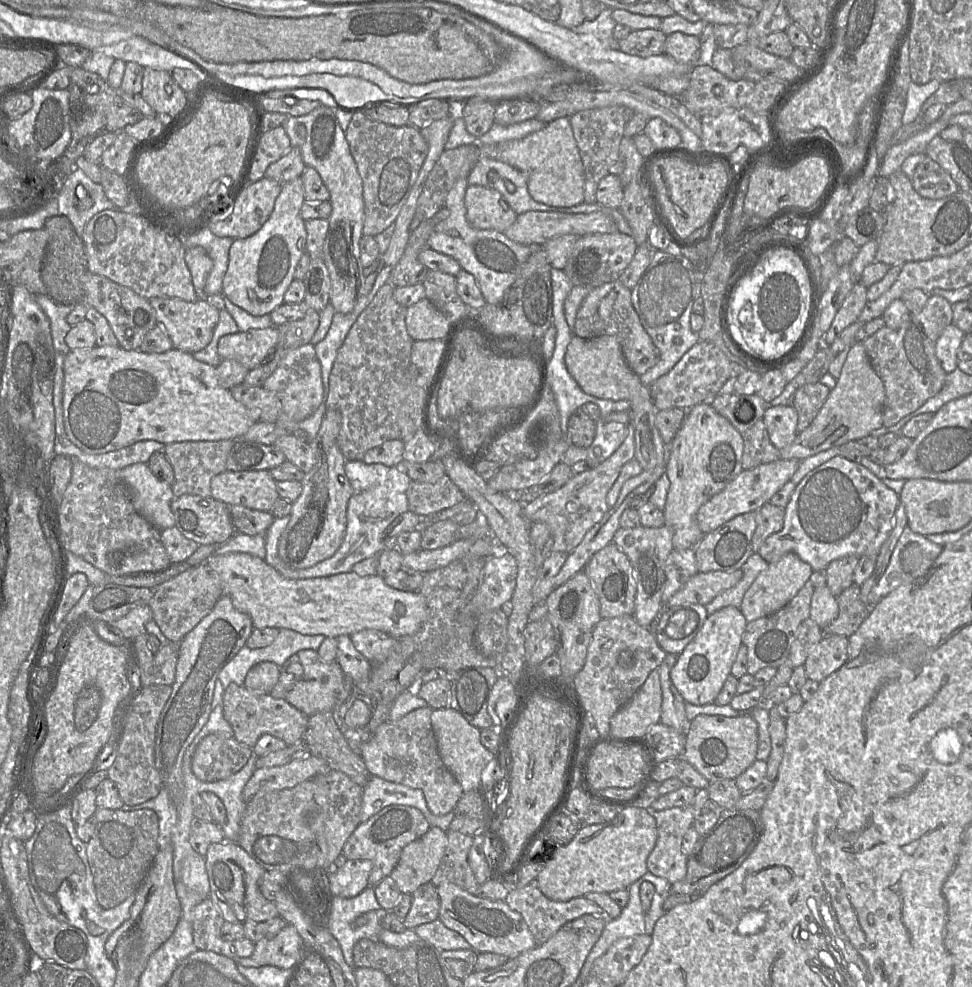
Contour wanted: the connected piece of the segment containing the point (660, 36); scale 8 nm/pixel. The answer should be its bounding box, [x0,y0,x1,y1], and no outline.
[616,29,667,58]

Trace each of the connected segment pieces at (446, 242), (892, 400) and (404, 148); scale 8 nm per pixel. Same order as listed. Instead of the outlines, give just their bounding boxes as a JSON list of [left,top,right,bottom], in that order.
[[427,178,532,304],[862,295,952,426],[345,111,428,237]]

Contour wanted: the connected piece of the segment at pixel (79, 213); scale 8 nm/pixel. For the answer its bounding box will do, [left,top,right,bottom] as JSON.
[56,163,116,240]

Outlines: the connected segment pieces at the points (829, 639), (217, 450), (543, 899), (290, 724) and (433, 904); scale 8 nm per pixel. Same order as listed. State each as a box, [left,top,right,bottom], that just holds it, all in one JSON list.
[[805,634,849,682],[164,440,233,498],[504,881,606,945],[221,683,308,748],[403,883,440,929]]

